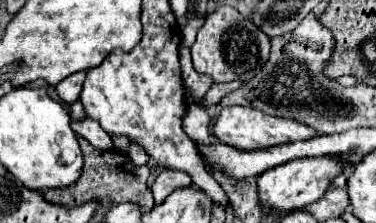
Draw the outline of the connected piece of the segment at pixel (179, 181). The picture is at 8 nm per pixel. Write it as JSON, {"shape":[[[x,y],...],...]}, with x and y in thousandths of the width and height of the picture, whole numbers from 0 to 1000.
{"shape":[[[436,753],[436,762],[415,789],[415,807],[410,807],[410,825],[404,825],[410,906],[426,915],[426,906],[436,906],[441,879],[457,870],[457,852],[468,852],[468,843],[495,843],[495,834],[505,834],[505,825],[511,825],[505,789],[489,780],[484,762],[447,762],[447,753]]]}

